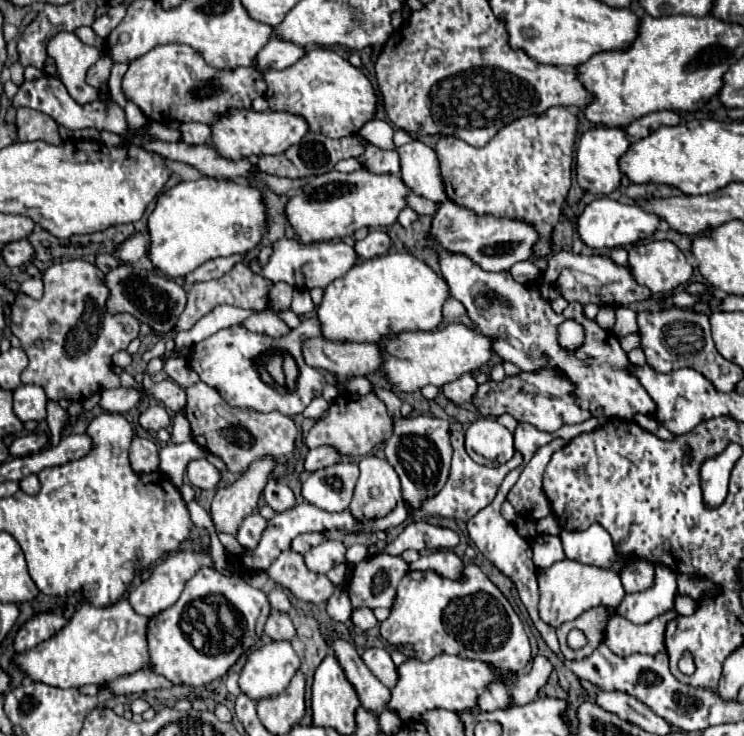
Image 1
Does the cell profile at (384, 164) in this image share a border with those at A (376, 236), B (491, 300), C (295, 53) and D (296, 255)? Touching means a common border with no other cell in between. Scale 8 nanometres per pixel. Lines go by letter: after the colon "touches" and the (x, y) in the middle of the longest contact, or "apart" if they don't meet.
A: apart
B: apart
C: apart
D: apart

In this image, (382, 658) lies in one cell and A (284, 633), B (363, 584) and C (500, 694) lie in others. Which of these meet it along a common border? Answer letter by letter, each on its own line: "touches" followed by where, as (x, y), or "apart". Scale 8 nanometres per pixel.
A: apart
B: apart
C: apart

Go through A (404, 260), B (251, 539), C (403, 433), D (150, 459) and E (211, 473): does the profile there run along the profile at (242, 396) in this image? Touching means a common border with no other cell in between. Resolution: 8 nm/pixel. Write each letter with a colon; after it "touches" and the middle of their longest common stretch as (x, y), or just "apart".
A: touches (320, 325)
B: apart
C: apart
D: apart
E: apart

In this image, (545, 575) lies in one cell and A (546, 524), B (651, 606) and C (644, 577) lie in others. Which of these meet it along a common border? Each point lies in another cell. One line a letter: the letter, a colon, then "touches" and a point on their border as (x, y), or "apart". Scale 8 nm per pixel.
A: apart
B: touches (620, 602)
C: touches (621, 582)

